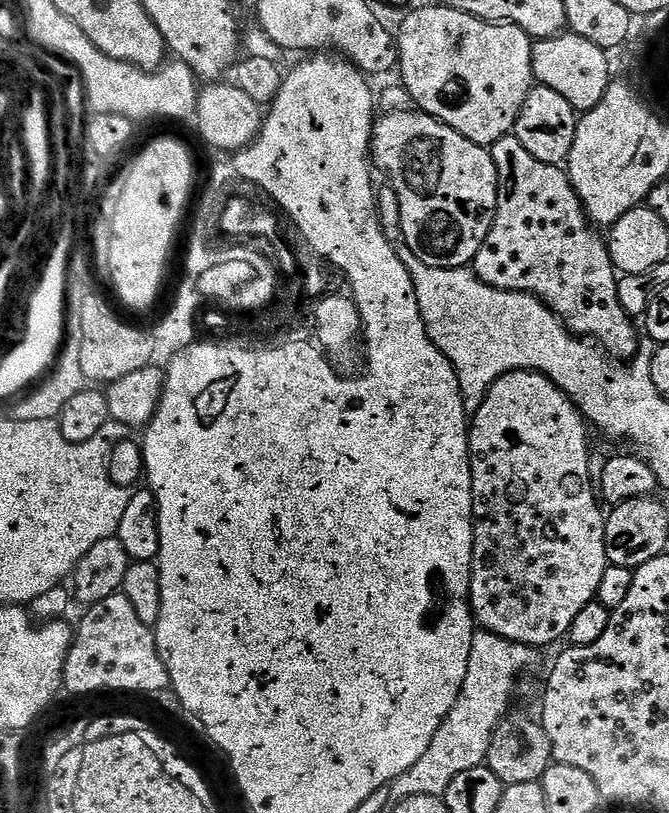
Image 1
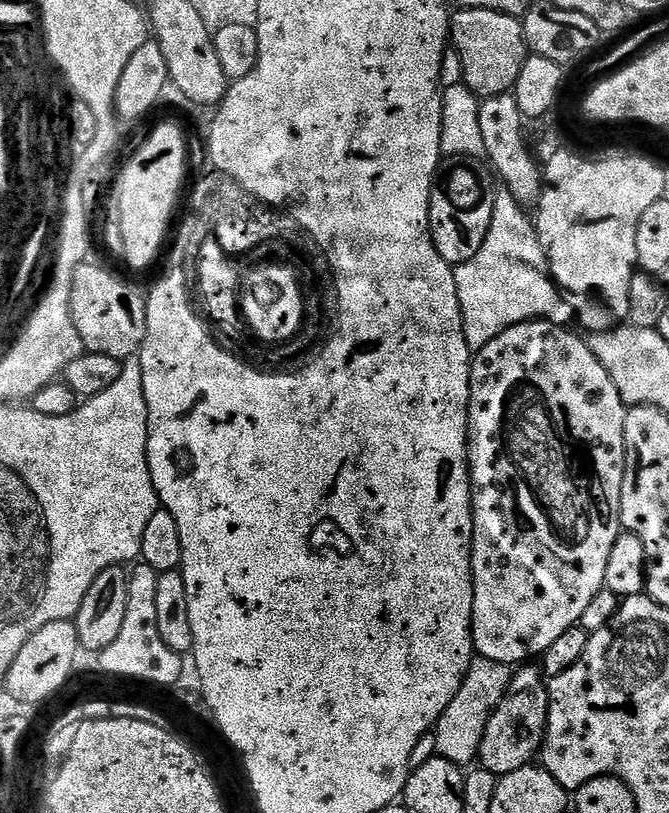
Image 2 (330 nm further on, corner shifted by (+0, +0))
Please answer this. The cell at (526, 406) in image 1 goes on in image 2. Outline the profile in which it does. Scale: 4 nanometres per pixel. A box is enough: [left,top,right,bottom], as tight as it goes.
[468,320,628,666]

